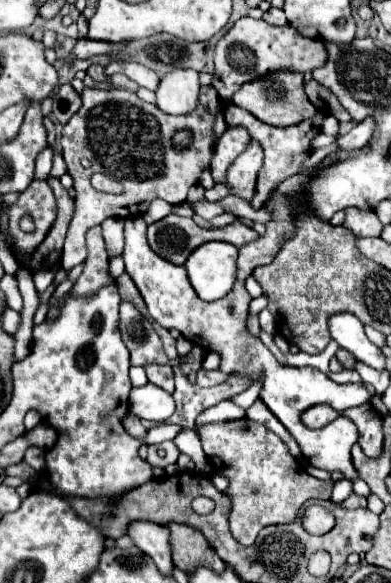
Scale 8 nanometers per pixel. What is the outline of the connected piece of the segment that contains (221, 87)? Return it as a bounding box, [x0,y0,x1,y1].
[211,18,327,102]

